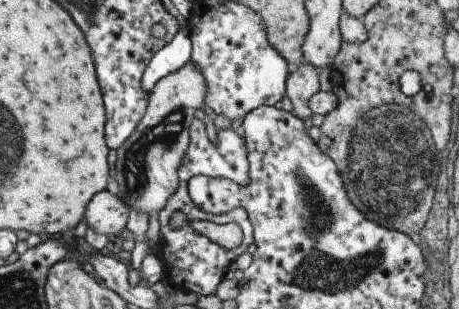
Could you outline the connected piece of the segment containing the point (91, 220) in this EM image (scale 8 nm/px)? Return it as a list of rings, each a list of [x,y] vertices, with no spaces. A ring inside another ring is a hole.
[[[107,190],[97,192],[84,209],[84,222],[96,234],[116,235],[125,228],[131,209],[124,200]]]

